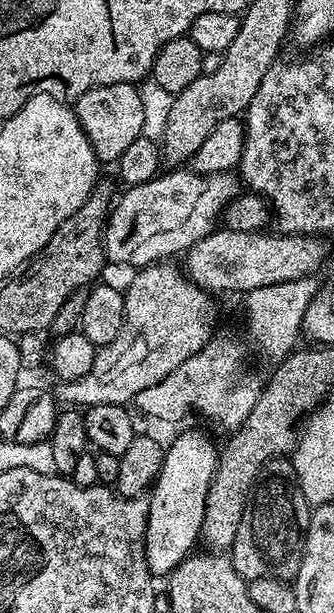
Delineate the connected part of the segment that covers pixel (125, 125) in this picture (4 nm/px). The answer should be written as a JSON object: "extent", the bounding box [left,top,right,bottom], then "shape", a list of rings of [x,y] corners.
{"extent":[74,83,142,162],"shape":[[[110,83],[94,87],[74,102],[74,108],[86,139],[90,139],[97,162],[119,162],[122,151],[126,151],[126,147],[130,147],[130,143],[142,135],[142,95],[133,83]]]}

